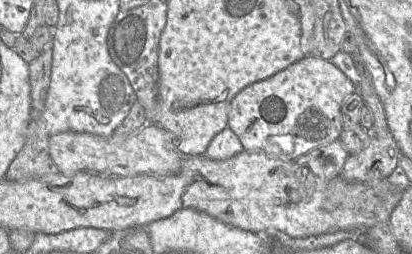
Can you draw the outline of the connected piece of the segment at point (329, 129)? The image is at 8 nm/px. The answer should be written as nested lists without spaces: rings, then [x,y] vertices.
[[[307,55],[285,69],[256,81],[231,100],[228,127],[248,152],[264,152],[282,161],[295,161],[300,156],[339,139],[342,132],[341,107],[345,99],[356,91],[355,85],[332,61]]]

